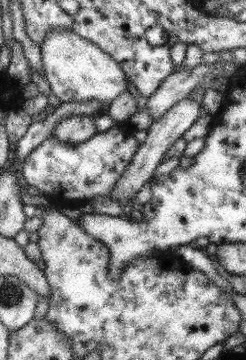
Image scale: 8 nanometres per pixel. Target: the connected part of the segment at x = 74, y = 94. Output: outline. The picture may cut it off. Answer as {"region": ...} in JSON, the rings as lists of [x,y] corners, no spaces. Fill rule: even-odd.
{"region":[[[51,29],[47,33],[47,37],[41,41],[39,45],[41,52],[41,64],[43,70],[43,78],[49,83],[49,90],[53,96],[61,103],[77,102],[87,103],[87,101],[97,101],[99,106],[109,106],[111,101],[117,96],[123,95],[127,91],[127,80],[121,66],[111,59],[106,53],[95,47],[95,44],[89,43],[87,40],[79,39],[77,35],[71,31],[63,31],[63,29]]]}

